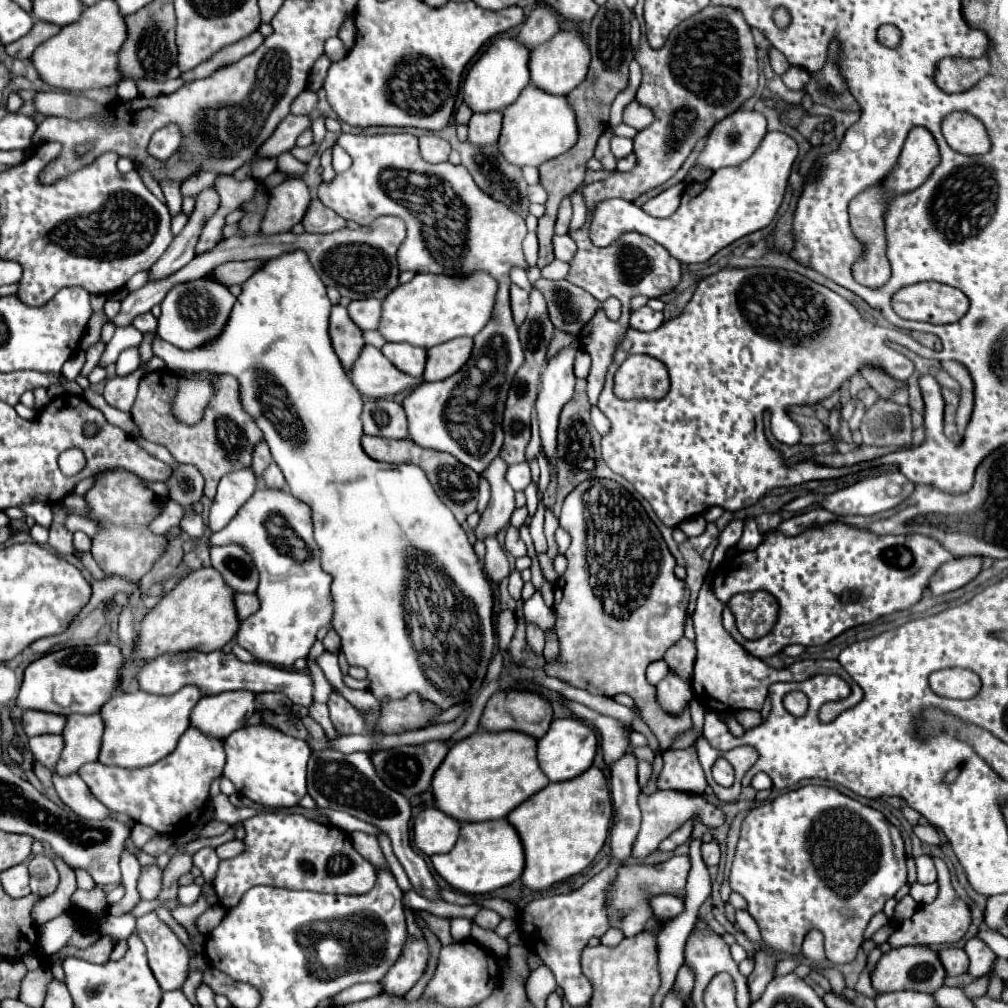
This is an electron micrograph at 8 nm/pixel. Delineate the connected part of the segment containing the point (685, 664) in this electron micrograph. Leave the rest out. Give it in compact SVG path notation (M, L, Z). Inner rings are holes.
M682 637L676 645L672 645L672 647L666 651L664 661L670 665L670 669L674 669L674 671L678 673L678 677L682 677L682 681L690 683L690 681L692 681L694 657L696 657L694 641Z

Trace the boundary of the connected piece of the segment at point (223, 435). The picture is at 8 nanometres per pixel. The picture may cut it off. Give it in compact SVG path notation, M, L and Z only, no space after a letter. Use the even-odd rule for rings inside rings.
M154 371L148 377L142 377L138 397L130 409L134 423L140 427L142 435L158 445L164 445L180 463L190 463L198 467L204 477L204 495L214 499L218 481L238 469L248 469L252 465L252 451L256 441L262 441L262 431L254 423L254 419L246 413L240 403L240 383L230 375L218 377L218 393L206 409L206 417L194 425L178 425L170 413L170 397L174 397L174 375L168 371ZM248 417L250 417L250 433L248 433Z

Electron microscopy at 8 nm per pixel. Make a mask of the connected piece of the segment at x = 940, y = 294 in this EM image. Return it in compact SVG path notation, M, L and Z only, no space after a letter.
M926 281L898 289L892 297L892 309L902 319L928 323L954 323L968 311L968 297L954 287Z

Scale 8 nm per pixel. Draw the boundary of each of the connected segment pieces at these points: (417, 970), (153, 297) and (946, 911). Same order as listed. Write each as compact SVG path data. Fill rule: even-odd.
M406 906L404 912L410 941L406 945L406 953L402 953L402 961L398 961L398 965L394 965L394 969L390 969L390 973L382 979L386 993L394 995L406 995L414 987L414 983L424 975L428 961L428 949L420 928L414 921L413 913Z
M390 215L378 217L370 225L360 227L360 229L338 229L338 231L324 233L324 235L312 235L312 233L302 233L302 235L280 233L280 235L274 235L274 237L234 235L230 239L220 241L210 253L196 255L186 267L182 267L172 277L162 279L162 281L150 281L142 289L130 293L126 299L122 299L120 313L114 319L110 319L110 321L116 327L130 325L136 315L142 315L142 313L150 311L154 305L158 305L164 299L164 295L170 291L172 285L204 277L206 273L210 273L212 269L216 269L222 263L244 261L244 259L262 259L262 261L268 261L268 259L280 257L284 253L292 253L296 249L300 249L300 251L304 251L308 255L314 271L324 281L324 285L326 287L330 287L330 285L336 287L342 297L348 297L350 301L354 301L354 299L368 299L368 297L384 299L392 289L398 287L396 251L398 251L400 243L404 241L404 237L406 237L406 225L404 225L404 221L398 219L398 217L390 217Z
M934 857L934 865L938 871L938 897L930 905L920 905L916 913L898 925L898 929L890 935L888 943L890 947L902 947L902 945L934 945L934 943L954 943L964 937L970 925L970 911L968 907L958 899L956 891L950 885L950 871L946 863L940 857Z

